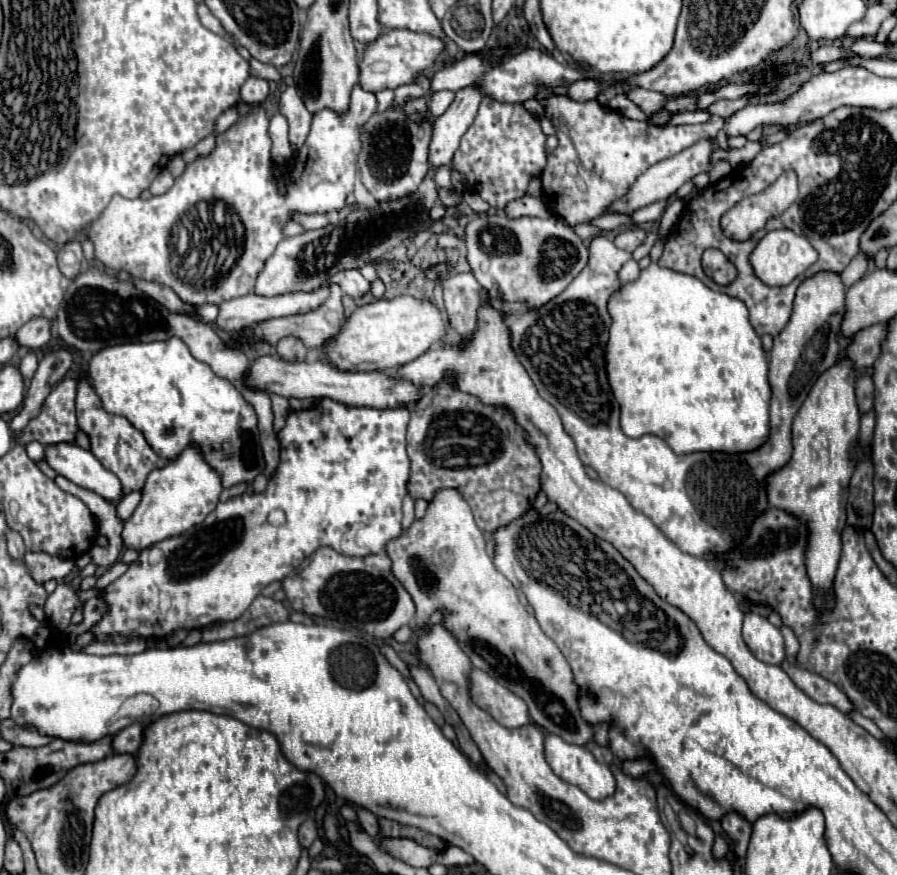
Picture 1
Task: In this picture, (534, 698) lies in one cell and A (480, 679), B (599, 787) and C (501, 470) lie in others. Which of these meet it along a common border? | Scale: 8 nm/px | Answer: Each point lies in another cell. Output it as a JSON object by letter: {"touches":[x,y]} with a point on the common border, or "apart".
{"A":{"touches":[508,690]},"B":{"touches":[564,739]},"C":{"touches":[466,502]}}

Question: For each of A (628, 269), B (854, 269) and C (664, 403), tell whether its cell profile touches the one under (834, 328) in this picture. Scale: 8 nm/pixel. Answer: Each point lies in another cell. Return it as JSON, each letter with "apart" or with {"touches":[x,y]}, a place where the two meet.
{"A":{"touches":[621,268]},"B":{"touches":[842,280]},"C":{"touches":[660,436]}}

